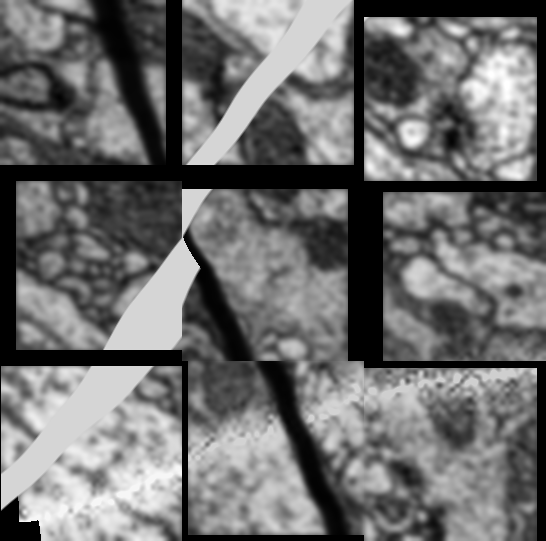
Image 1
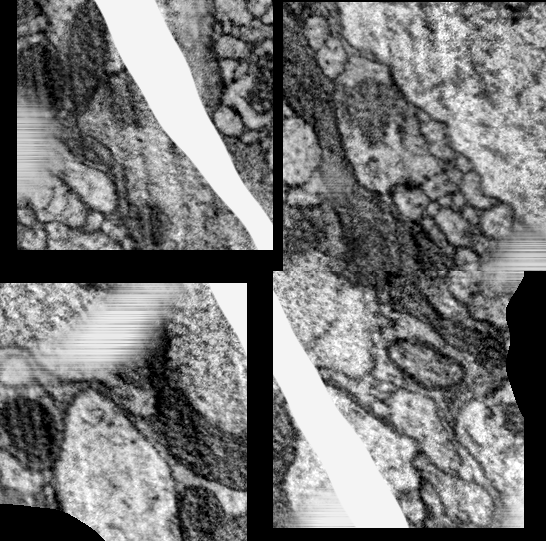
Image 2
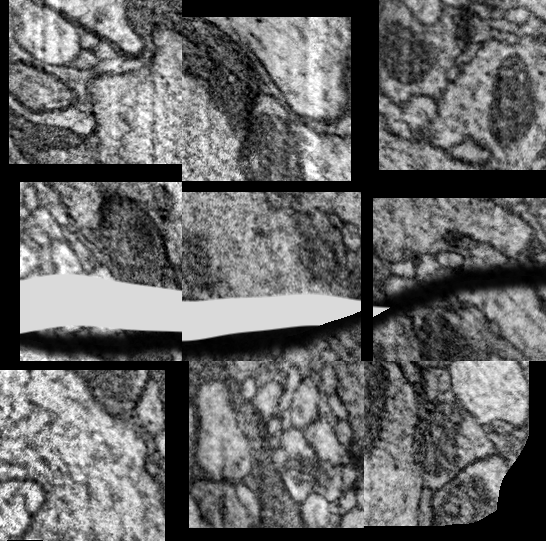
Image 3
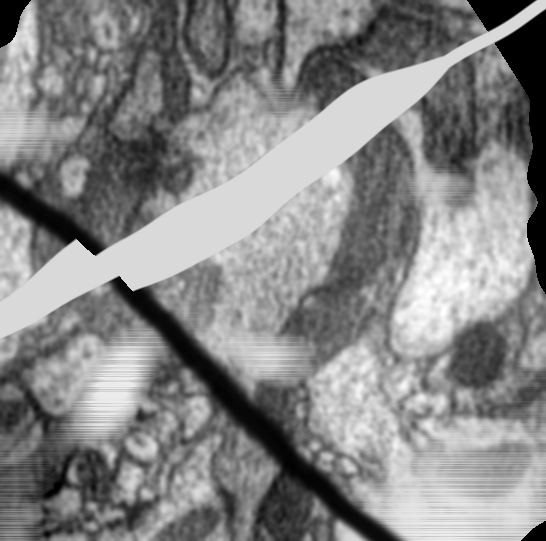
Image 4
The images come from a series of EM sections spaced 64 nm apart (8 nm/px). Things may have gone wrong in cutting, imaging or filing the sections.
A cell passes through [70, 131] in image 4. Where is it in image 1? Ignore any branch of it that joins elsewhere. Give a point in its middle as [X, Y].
[85, 246]

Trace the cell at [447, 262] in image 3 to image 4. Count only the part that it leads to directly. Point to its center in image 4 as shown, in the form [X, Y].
[347, 468]

